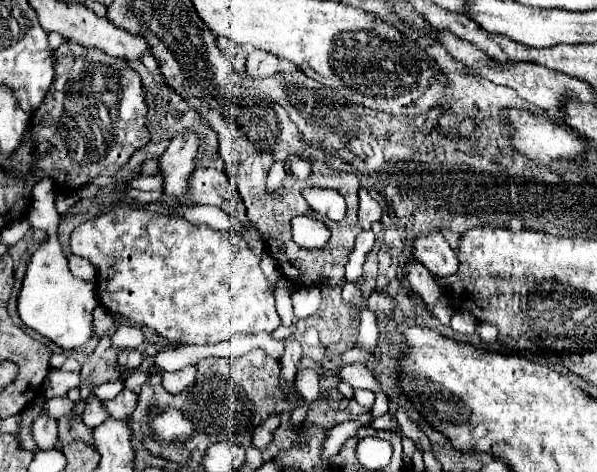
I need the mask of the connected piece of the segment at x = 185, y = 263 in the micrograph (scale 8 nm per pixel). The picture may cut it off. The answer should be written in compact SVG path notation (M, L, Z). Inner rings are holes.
M114 208L76 226L70 236L70 246L74 254L88 258L96 266L96 288L104 308L134 324L156 330L170 342L218 344L236 334L272 334L280 326L274 296L260 268L260 260L234 232L214 230L206 224L194 224L180 216Z

